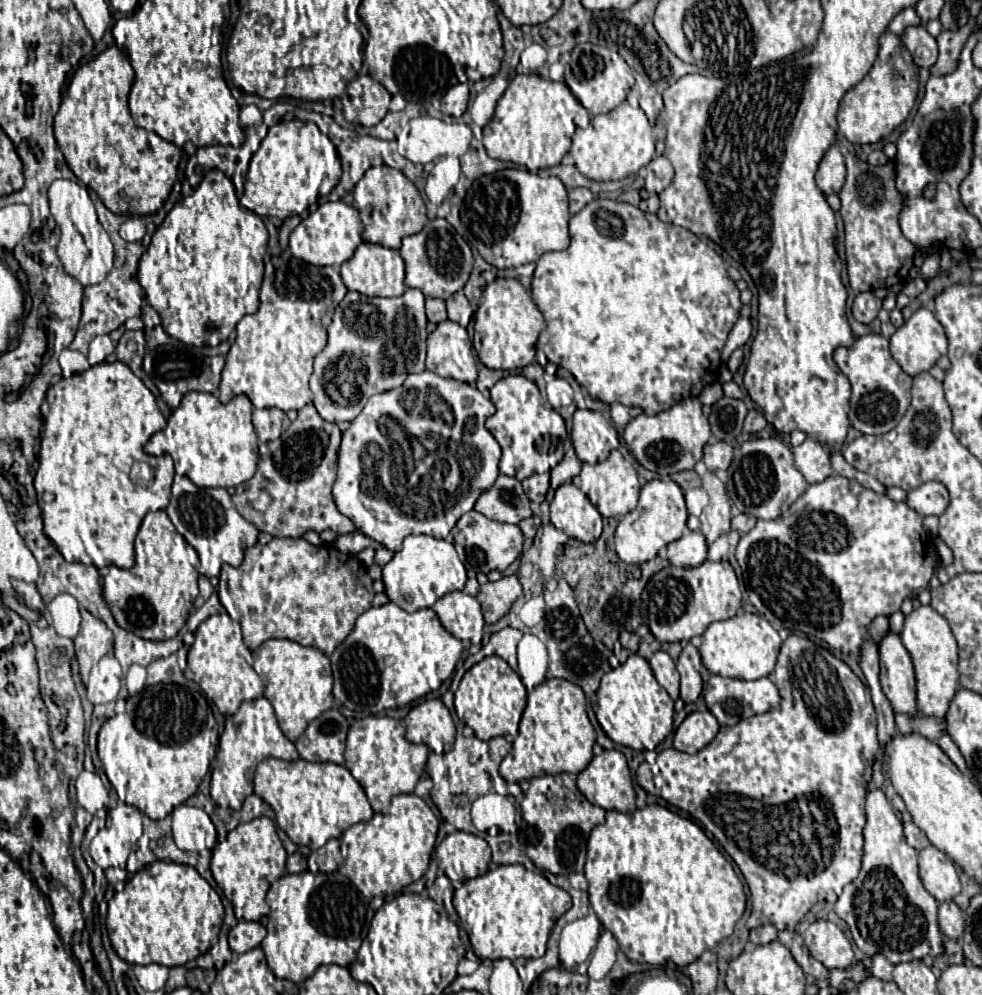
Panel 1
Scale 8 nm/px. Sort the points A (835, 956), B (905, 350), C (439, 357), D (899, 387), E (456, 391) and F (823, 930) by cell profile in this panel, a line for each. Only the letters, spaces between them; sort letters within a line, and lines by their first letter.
A F
B
C
D
E

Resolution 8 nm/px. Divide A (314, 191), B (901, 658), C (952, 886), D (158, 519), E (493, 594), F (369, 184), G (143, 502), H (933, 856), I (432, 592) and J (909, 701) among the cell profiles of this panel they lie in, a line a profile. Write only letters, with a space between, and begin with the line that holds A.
A
B J
C H
D
E
F
G
I

